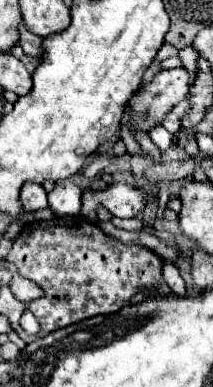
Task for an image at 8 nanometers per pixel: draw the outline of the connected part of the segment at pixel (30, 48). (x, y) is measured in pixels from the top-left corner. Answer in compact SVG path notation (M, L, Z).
M19 24L19 44L21 44L21 48L25 50L27 56L41 58L41 40L43 38L31 34L23 24Z

